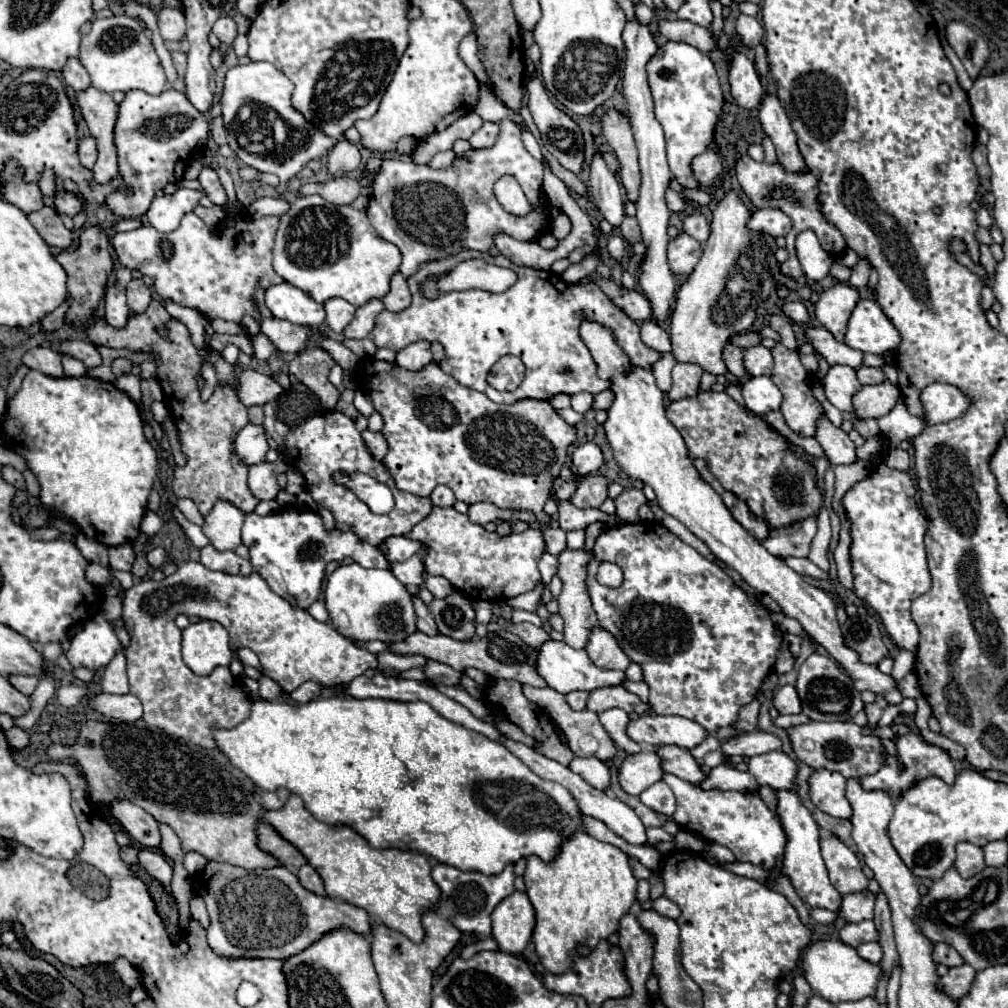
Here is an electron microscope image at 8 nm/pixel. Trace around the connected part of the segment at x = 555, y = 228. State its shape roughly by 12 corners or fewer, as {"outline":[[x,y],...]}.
{"outline":[[563,212],[552,223],[552,234],[564,239],[571,222]]}

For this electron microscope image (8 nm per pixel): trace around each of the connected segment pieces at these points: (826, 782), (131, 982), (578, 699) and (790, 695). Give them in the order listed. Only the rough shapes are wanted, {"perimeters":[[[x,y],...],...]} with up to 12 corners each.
{"perimeters":[[[816,770],[808,780],[810,800],[834,818],[850,818],[846,778]],[[126,958],[114,962],[128,988],[140,986],[140,971]],[[570,692],[566,702],[572,710],[584,710],[588,692]],[[782,686],[774,696],[780,714],[800,714],[794,686]]]}

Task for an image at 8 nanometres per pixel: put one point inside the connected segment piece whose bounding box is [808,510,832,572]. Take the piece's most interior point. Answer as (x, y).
(818, 555)

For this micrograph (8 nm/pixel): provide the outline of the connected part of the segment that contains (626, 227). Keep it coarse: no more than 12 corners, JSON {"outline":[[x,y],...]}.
{"outline":[[626,216],[620,230],[632,246],[640,242],[638,220]]}

